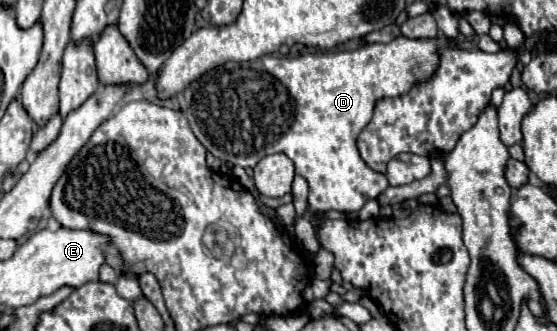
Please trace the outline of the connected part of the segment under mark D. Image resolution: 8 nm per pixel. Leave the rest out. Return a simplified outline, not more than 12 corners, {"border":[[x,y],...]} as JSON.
{"border":[[452,40],[226,62],[184,92],[234,166],[284,152],[308,210],[388,188],[356,136]]}

